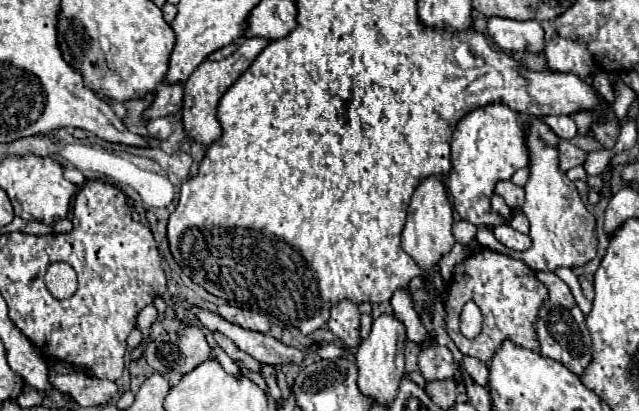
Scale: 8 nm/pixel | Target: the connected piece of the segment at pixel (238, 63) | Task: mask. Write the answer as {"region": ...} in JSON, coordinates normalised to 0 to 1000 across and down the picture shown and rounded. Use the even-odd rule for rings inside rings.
{"region":[[[393,90],[387,95],[383,105],[374,109],[374,119],[346,144],[346,148],[318,148],[293,192],[290,202],[290,246],[286,246],[286,314],[290,314],[290,328],[305,343],[305,348],[315,348],[318,358],[327,358],[330,348],[336,348],[343,333],[346,333],[346,304],[336,285],[340,275],[340,251],[343,241],[349,236],[349,226],[374,192],[374,182],[399,148],[399,139],[418,114],[418,95],[408,95],[408,90]]]}

